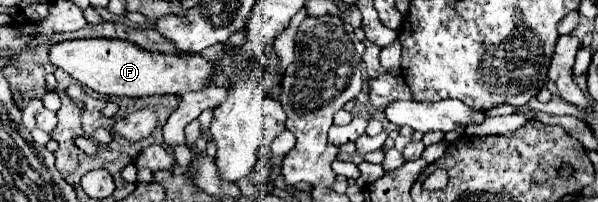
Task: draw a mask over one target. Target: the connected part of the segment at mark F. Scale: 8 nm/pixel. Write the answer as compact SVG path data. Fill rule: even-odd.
M62 40L50 48L50 60L56 68L70 74L80 86L98 94L116 96L150 96L150 94L184 94L188 90L206 88L212 76L210 62L200 56L170 56L150 54L124 40Z

